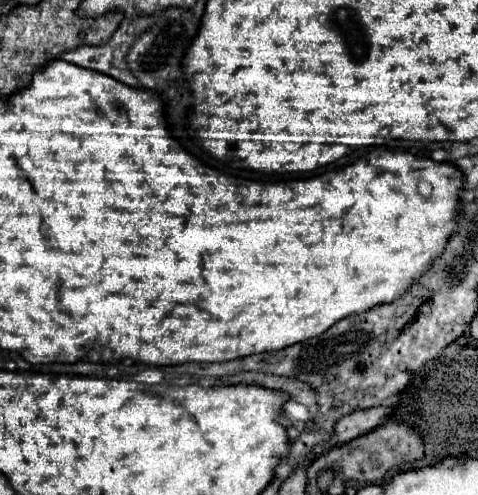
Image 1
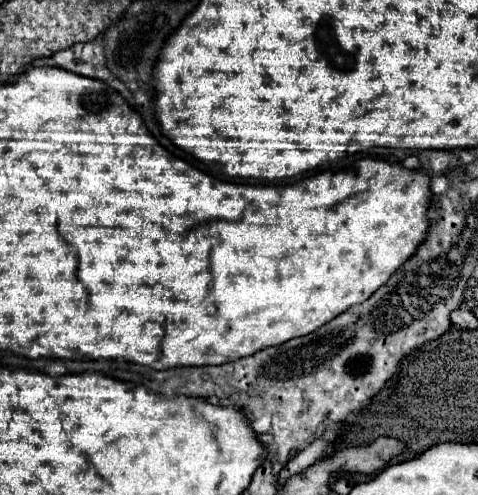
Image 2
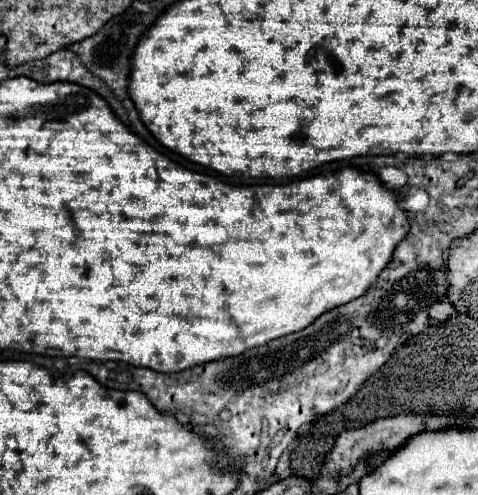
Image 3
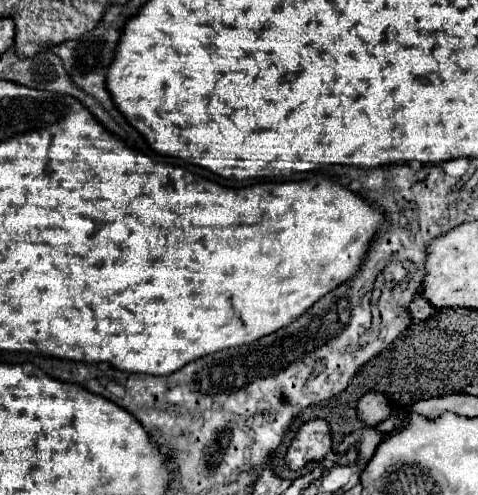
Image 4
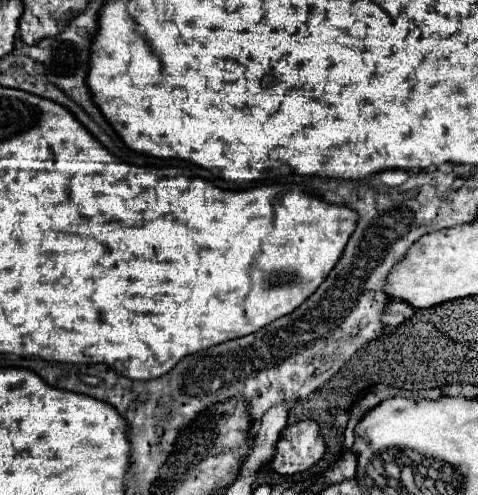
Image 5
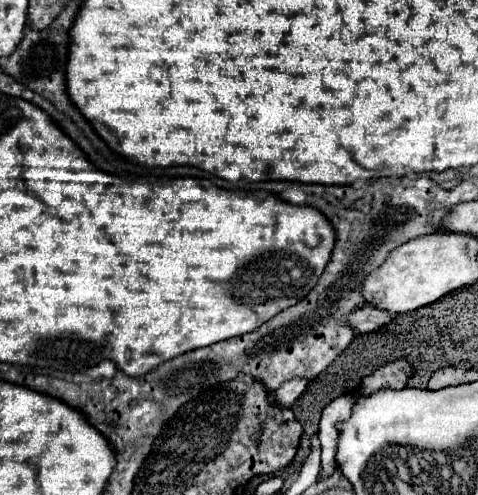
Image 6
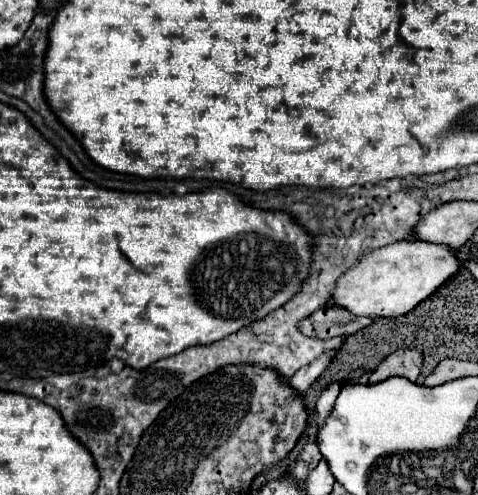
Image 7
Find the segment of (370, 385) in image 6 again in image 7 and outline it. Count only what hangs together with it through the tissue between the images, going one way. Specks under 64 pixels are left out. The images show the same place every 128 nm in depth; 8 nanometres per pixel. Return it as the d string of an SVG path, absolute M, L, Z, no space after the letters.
M400 348L394 354L390 354L372 374L370 374L370 384L382 382L386 378L392 376L404 376L412 382L416 382L420 370L422 370L422 362L424 356L418 350L410 350L410 348Z

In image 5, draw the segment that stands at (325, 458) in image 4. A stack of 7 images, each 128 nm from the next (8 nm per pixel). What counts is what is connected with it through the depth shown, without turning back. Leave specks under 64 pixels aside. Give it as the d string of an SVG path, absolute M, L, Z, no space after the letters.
M304 420L294 426L286 426L280 432L276 452L268 464L272 464L274 472L290 476L312 468L318 460L322 460L324 450L326 444L320 436L318 424L314 420Z

